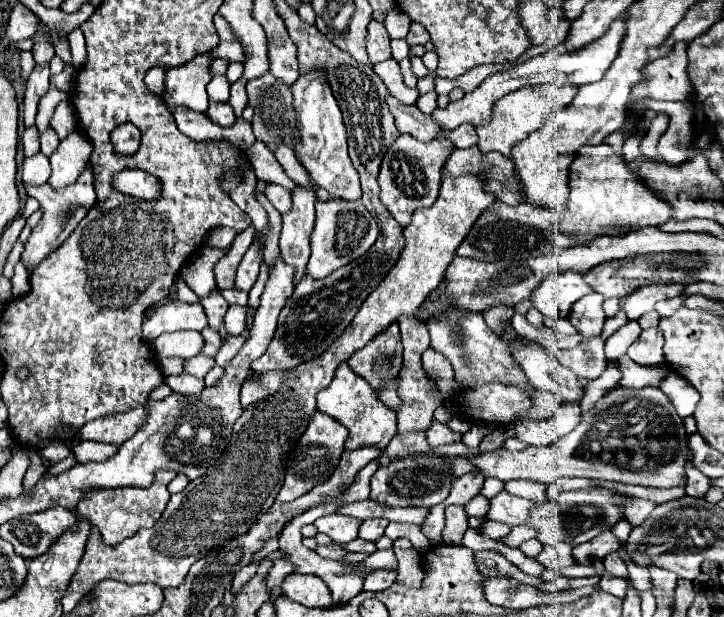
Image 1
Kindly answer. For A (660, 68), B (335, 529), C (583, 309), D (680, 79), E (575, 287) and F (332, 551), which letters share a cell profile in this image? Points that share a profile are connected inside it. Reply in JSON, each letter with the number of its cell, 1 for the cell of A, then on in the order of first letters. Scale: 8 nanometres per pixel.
{"A":1,"B":2,"C":3,"D":1,"E":4,"F":5}

